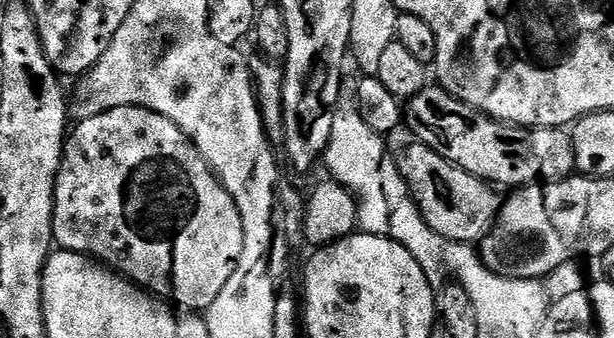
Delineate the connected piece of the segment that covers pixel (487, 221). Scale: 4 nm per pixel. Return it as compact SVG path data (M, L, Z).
M414 143L410 149L410 158L407 159L406 165L404 161L401 171L403 177L410 184L410 193L414 196L420 215L424 215L428 227L432 227L432 231L436 231L444 239L467 243L481 242L497 221L500 197L494 194L497 193L495 186L491 185L489 181L482 181L476 175L448 163L448 159L444 159L439 153L429 149L427 145Z

